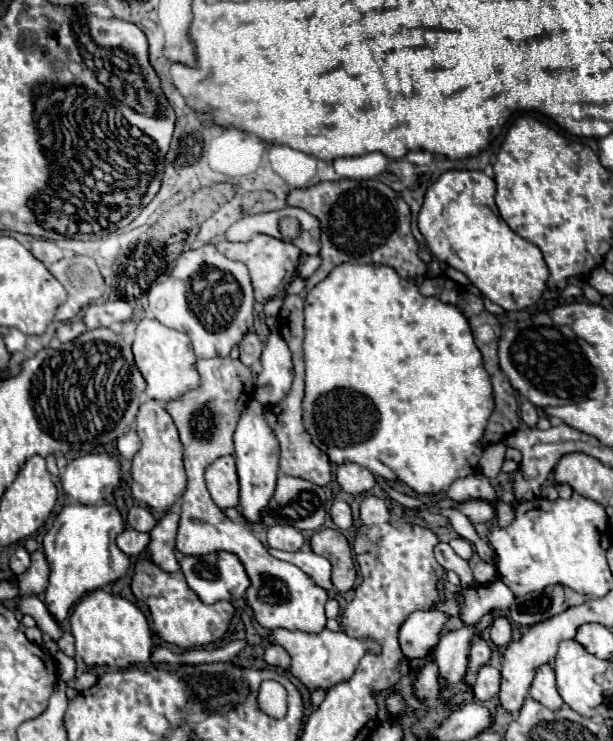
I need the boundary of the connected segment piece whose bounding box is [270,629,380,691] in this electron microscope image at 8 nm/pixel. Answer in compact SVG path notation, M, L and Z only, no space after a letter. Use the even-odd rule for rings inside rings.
M274 629L270 633L270 643L282 645L288 655L292 657L292 675L298 677L310 691L322 687L322 689L330 689L338 683L344 683L352 677L358 661L364 657L366 651L374 651L380 653L380 647L372 641L360 641L354 637L348 637L344 631L330 631L324 629L318 635L310 635L304 631L288 631L288 629Z

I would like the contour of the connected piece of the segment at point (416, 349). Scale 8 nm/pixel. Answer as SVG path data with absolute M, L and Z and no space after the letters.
M342 263L334 267L324 281L320 281L308 295L304 307L304 365L306 365L306 395L302 401L302 425L310 433L312 443L330 457L332 463L342 465L346 461L368 467L372 473L382 475L388 481L402 481L418 495L436 495L446 491L456 479L476 473L476 443L484 435L486 421L494 411L494 397L488 371L484 369L482 353L474 343L466 317L448 303L436 297L424 297L416 283L402 279L390 265L362 265Z

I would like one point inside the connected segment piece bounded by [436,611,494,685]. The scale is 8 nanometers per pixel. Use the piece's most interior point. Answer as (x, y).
(452, 652)

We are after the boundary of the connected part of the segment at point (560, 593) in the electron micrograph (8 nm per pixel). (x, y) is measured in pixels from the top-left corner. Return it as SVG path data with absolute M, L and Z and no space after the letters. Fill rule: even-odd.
M552 585L540 593L516 597L516 601L508 609L508 619L518 625L536 625L584 601L586 601L584 595L574 593L564 585Z

